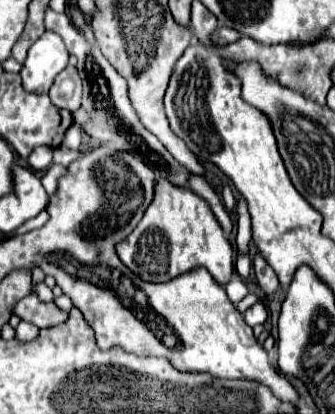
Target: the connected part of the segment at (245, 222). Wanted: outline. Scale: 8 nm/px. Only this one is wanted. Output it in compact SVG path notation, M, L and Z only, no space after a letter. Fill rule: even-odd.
M241 195L237 199L235 213L237 213L237 249L239 253L247 253L251 243L251 217L247 211L247 203Z

